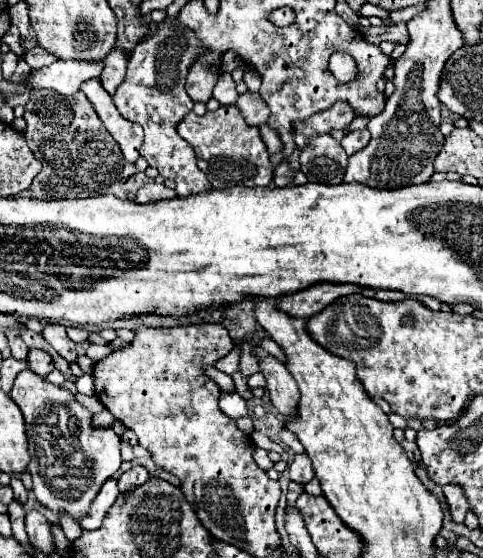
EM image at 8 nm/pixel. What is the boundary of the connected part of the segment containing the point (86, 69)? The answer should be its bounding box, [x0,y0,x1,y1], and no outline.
[17,61,103,97]

